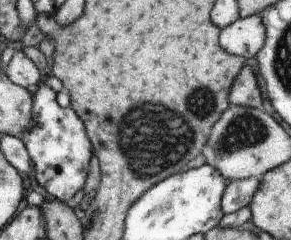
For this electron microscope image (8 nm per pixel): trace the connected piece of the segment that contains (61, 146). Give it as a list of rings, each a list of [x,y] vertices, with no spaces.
[[[41,83],[33,95],[33,125],[20,139],[33,161],[33,176],[38,183],[50,195],[67,204],[84,187],[90,157],[94,153],[84,121],[71,106],[61,107],[56,102],[56,94],[48,84]]]

